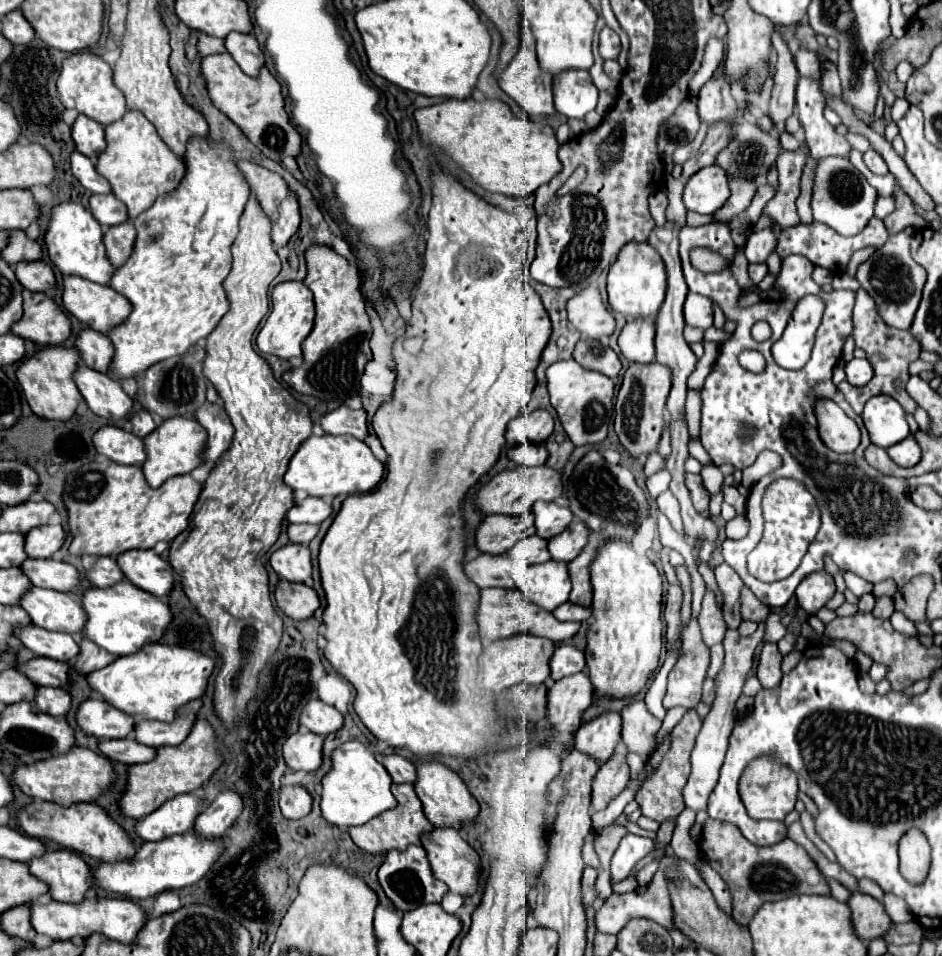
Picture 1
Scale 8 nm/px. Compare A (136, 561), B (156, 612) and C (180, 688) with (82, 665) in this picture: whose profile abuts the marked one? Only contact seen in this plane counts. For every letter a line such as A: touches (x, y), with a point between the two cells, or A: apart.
A: apart
B: touches (99, 646)
C: touches (102, 667)

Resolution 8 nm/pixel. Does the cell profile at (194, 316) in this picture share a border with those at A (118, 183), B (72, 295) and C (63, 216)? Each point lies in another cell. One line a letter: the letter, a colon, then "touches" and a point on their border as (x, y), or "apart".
A: touches (167, 194)
B: touches (129, 303)
C: touches (111, 276)

